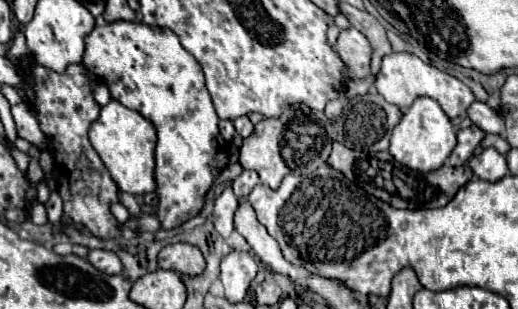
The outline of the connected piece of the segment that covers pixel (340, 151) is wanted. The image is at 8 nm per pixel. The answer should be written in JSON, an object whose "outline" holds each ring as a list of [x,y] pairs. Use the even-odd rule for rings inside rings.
{"outline":[[[334,143],[334,149],[328,157],[328,165],[332,165],[336,171],[342,171],[350,181],[354,179],[354,165],[356,165],[356,153],[340,143]]]}

